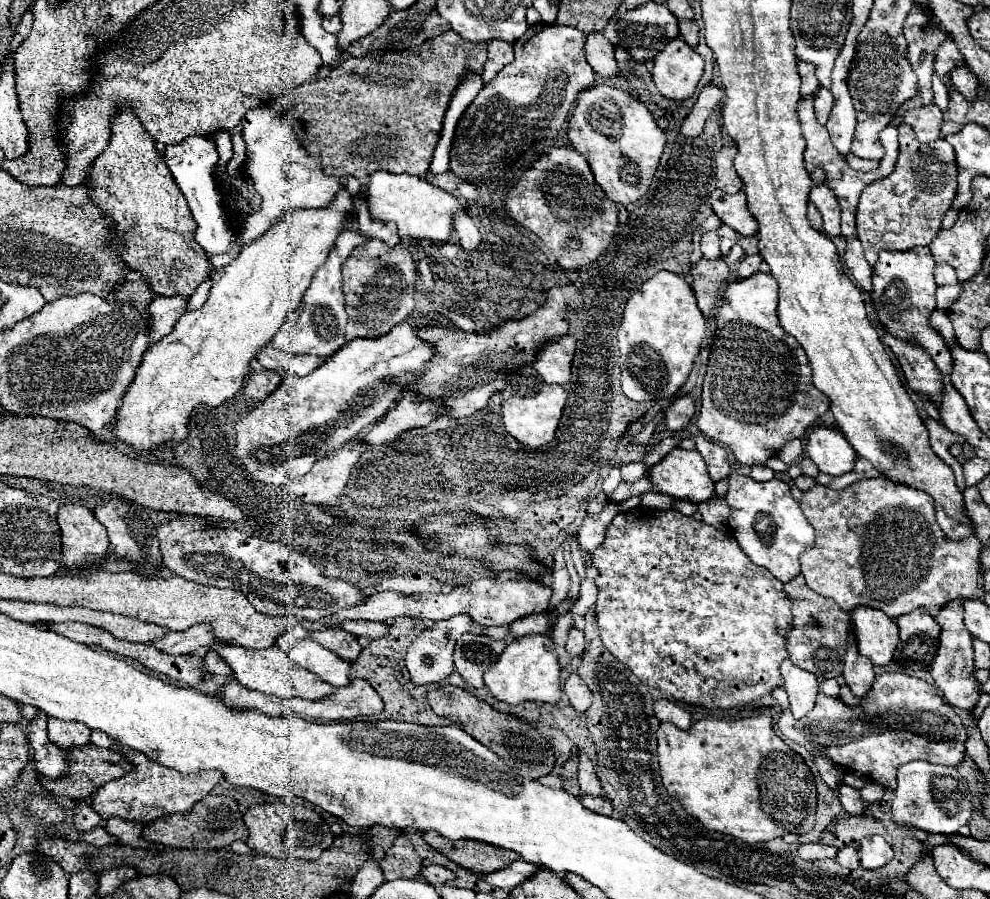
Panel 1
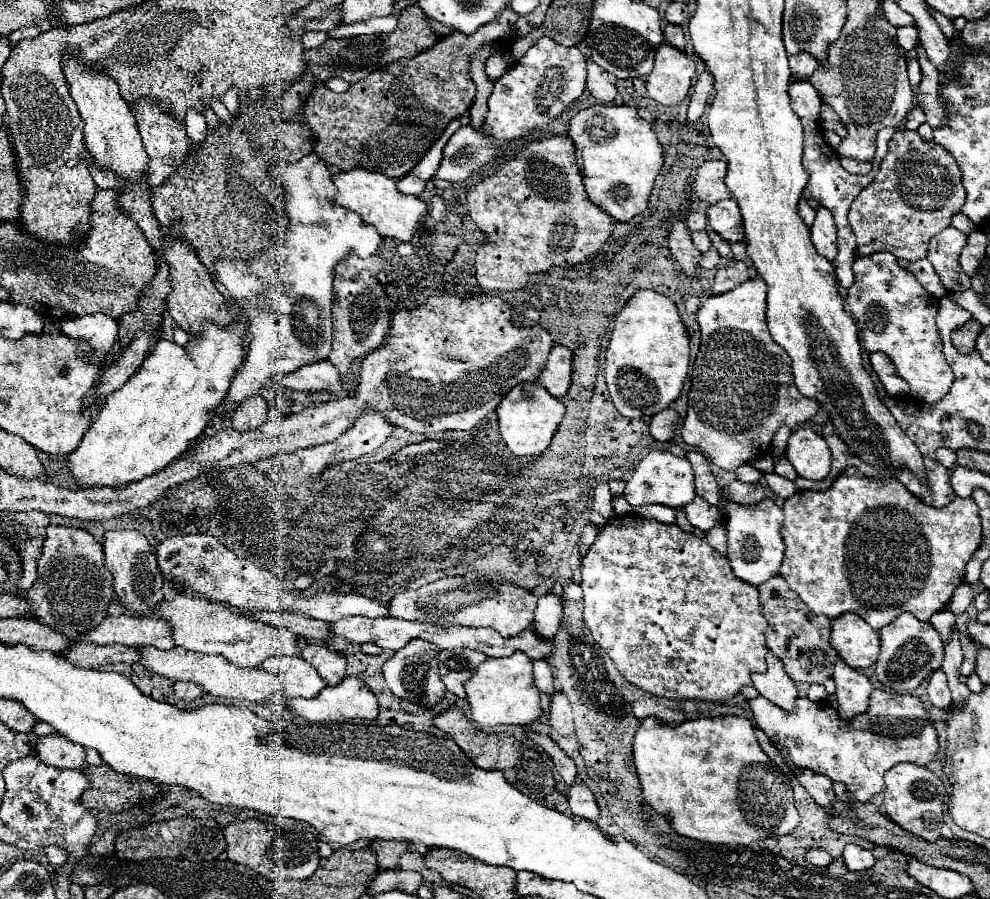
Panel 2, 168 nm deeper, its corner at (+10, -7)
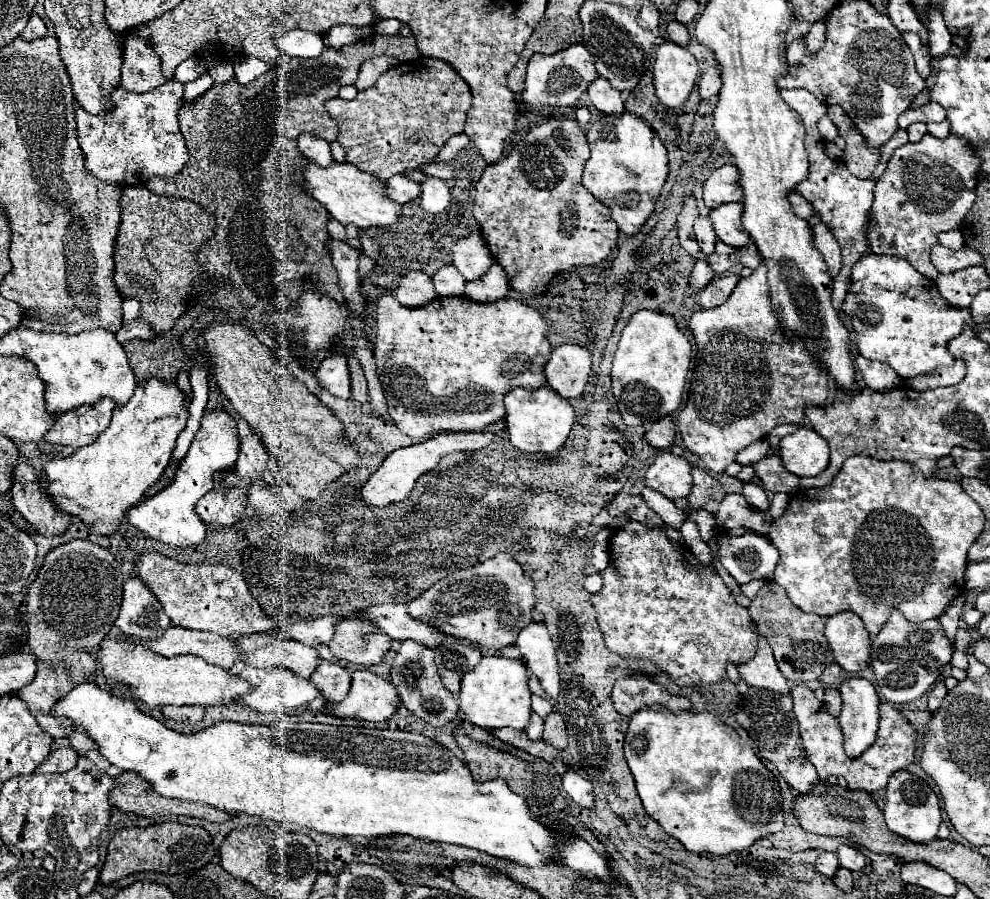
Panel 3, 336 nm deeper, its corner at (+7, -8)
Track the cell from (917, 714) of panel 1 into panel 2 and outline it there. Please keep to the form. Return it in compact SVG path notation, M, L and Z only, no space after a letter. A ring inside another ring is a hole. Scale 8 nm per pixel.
M875 688L869 702L865 714L859 714L859 718L853 718L851 722L843 722L837 710L827 702L799 698L795 712L787 714L763 696L749 700L757 726L769 738L779 738L779 742L787 746L793 766L815 770L815 774L823 774L833 782L843 782L859 802L867 802L871 796L885 790L883 774L891 766L899 762L927 766L937 760L939 754L933 720L919 696Z

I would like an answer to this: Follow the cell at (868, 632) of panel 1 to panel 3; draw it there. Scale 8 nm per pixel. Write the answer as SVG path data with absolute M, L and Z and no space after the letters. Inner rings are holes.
M842 611L840 615L826 619L824 637L828 639L836 663L844 671L858 673L868 665L870 633L852 611Z

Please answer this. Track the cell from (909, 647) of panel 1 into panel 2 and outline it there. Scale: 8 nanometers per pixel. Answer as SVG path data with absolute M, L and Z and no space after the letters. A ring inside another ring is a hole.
M903 612L891 624L879 630L881 634L881 654L875 664L877 680L889 688L899 692L915 690L925 678L929 678L935 670L941 668L943 662L943 640L939 632L929 622L919 622L913 614Z

